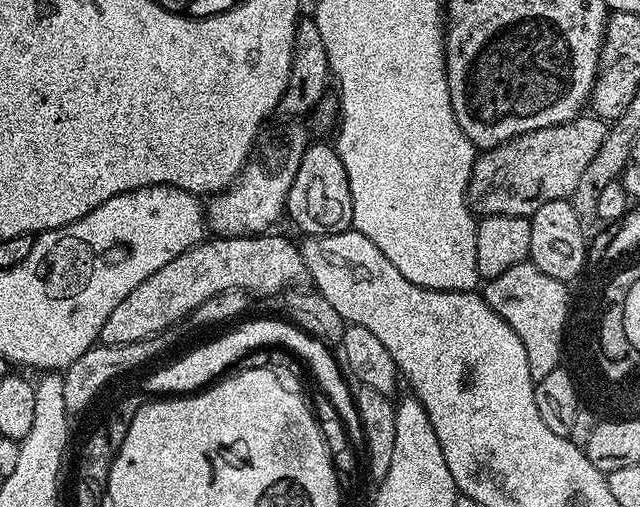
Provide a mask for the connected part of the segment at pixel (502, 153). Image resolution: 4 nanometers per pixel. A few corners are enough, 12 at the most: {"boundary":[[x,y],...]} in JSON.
{"boundary":[[580,114],[475,157],[480,217],[570,198],[608,121]]}

